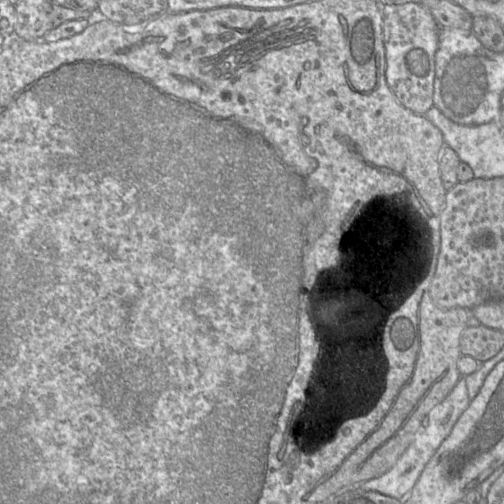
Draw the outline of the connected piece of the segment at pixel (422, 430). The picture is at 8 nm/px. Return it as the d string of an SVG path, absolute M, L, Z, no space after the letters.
M461 377L449 395L423 419L414 440L396 464L382 476L365 481L357 487L365 491L376 491L386 496L404 500L418 481L429 460L448 437L457 420L468 408L470 402L465 378Z

